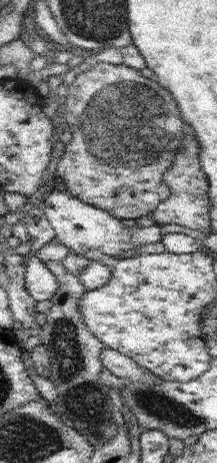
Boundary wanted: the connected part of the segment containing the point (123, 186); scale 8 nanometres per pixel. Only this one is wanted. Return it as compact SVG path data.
M96 62L91 69L78 74L67 88L69 95L64 116L71 127L72 140L65 145L56 173L66 183L67 191L92 206L110 211L120 220L137 219L156 209L171 194L163 174L174 163L176 149L187 133L179 106L169 90L158 81L144 77L138 69L123 63L102 62Z

